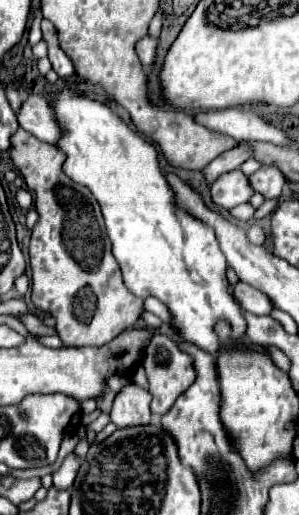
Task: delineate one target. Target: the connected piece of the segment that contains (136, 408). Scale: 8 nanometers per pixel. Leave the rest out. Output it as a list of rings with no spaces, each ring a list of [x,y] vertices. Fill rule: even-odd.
[[[128,384],[126,388],[122,388],[122,392],[114,400],[110,420],[118,428],[150,424],[152,422],[152,416],[150,416],[150,392],[136,386],[136,384]]]

